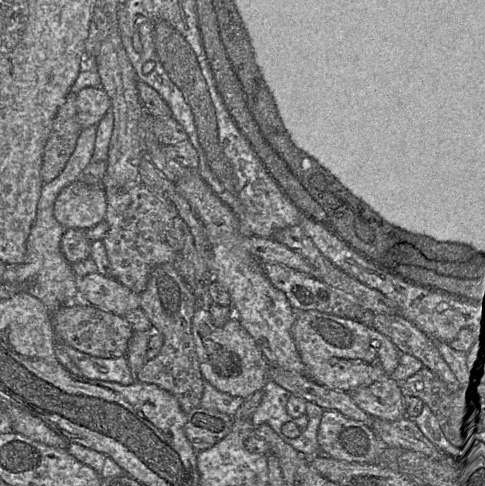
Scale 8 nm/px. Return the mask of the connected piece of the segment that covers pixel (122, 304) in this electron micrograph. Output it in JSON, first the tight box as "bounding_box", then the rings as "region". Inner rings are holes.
{"bounding_box":[77,272,140,317],"region":[[[98,272],[77,278],[79,298],[89,305],[124,317],[140,307],[140,296],[113,277]]]}

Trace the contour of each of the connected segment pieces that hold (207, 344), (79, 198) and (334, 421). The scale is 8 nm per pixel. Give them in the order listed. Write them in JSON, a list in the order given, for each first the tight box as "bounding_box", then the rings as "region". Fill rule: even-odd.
[{"bounding_box":[192,308,269,400],"region":[[[197,308],[192,319],[192,334],[200,371],[206,382],[223,393],[244,400],[263,389],[269,380],[269,364],[256,341],[236,317],[230,318],[224,326],[216,327],[209,311]]]},{"bounding_box":[53,181,106,230],"region":[[[75,181],[58,194],[53,214],[65,229],[86,230],[104,221],[106,209],[106,194],[102,186]]]},{"bounding_box":[317,410,385,463],"region":[[[324,410],[317,440],[321,453],[350,463],[377,463],[385,448],[371,426],[336,410]]]}]

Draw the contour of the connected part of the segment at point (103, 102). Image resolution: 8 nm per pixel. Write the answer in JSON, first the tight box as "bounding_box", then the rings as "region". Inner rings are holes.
{"bounding_box":[76,87,111,129],"region":[[[86,87],[76,94],[77,120],[82,129],[97,125],[111,109],[111,101],[102,87]]]}

